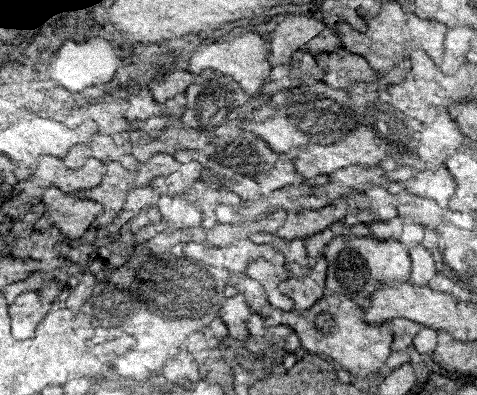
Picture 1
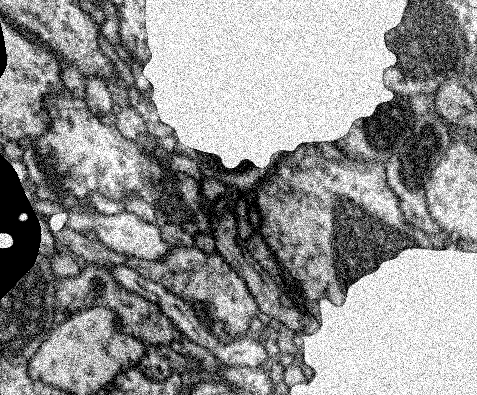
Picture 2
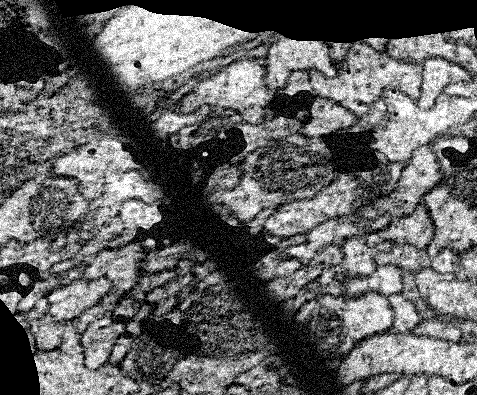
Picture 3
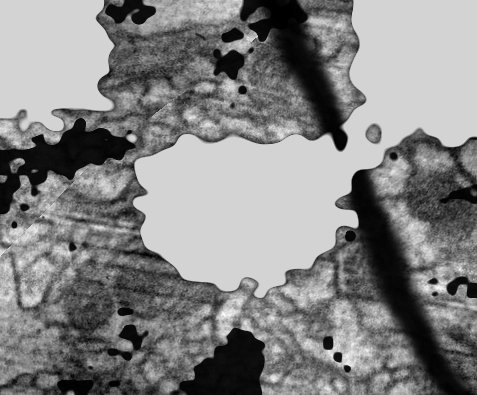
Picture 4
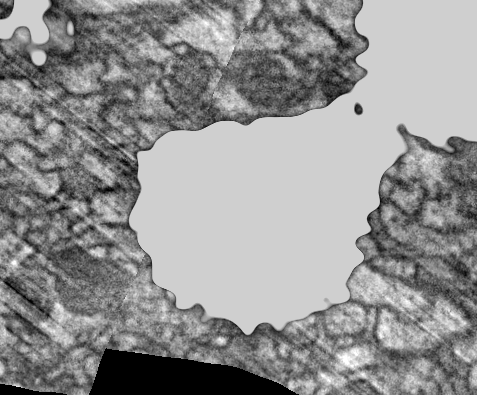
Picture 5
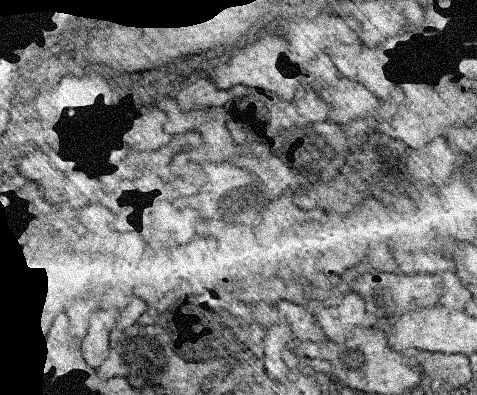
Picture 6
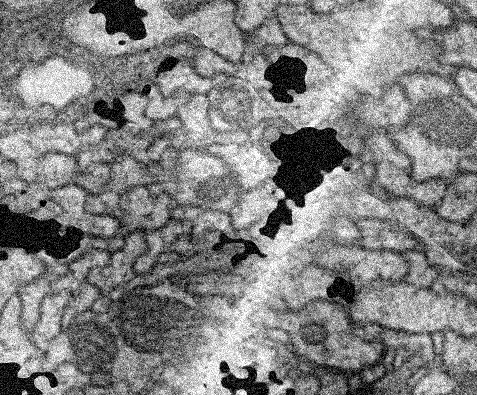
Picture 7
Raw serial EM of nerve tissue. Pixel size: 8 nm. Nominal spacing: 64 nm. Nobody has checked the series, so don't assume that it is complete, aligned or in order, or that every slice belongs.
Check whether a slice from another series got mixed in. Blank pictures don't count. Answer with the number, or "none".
2

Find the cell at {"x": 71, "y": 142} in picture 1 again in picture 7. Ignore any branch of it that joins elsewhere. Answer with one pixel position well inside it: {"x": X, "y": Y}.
{"x": 23, "y": 147}

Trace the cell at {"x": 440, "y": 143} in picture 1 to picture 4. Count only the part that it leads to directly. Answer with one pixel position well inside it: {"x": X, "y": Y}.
{"x": 389, "y": 177}

